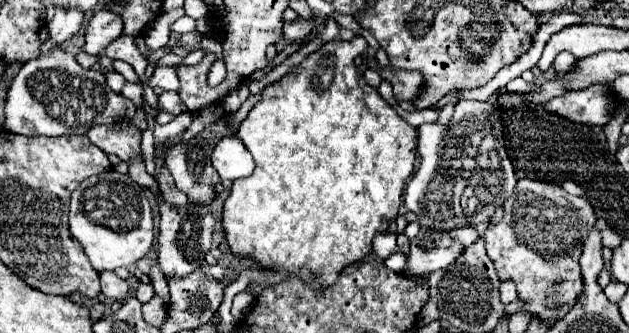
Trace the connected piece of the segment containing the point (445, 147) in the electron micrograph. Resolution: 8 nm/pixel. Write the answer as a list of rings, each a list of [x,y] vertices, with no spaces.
[[[460,101],[460,121],[452,121],[448,125],[424,123],[420,127],[418,155],[420,167],[418,173],[414,173],[406,185],[404,203],[408,211],[416,213],[418,223],[424,229],[452,231],[464,225],[486,225],[496,213],[496,209],[504,205],[504,201],[512,195],[516,187],[516,173],[504,149],[500,105],[494,107],[490,105],[490,101]]]

